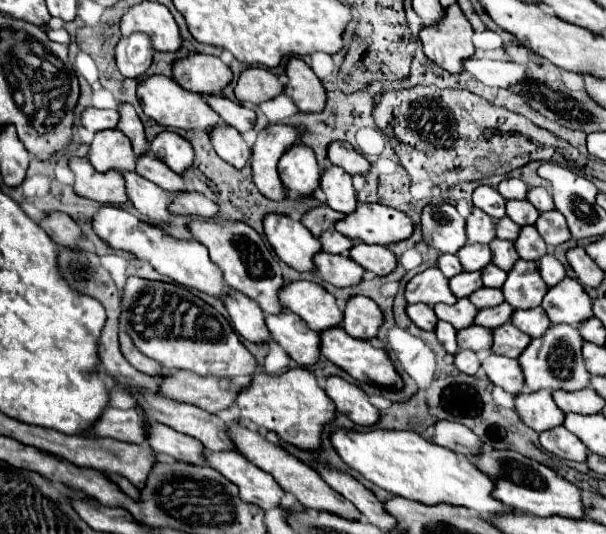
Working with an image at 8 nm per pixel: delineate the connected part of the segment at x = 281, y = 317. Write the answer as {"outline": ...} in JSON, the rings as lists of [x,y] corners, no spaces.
{"outline":[[[292,312],[266,316],[266,326],[272,332],[272,338],[294,362],[298,362],[298,366],[308,368],[320,360],[320,334],[312,332],[300,316]]]}

